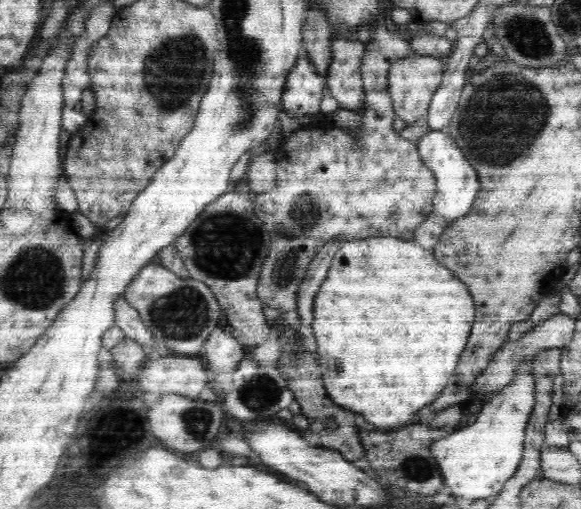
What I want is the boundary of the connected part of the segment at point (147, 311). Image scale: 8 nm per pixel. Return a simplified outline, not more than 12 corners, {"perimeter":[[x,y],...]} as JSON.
{"perimeter":[[156,261],[124,298],[158,345],[200,355],[221,318],[205,283]]}

